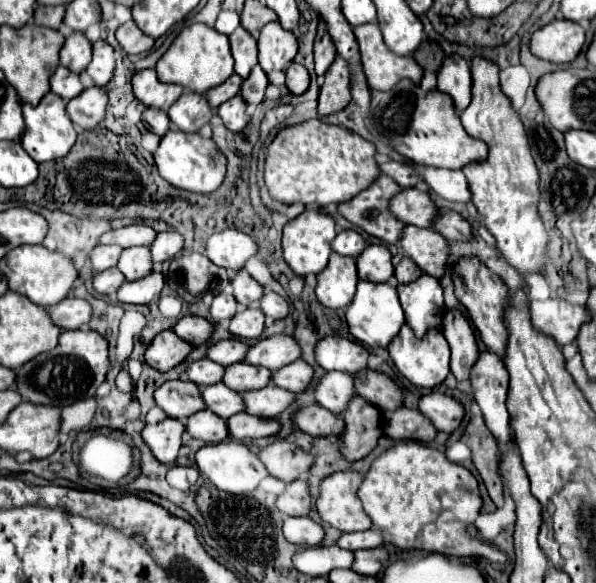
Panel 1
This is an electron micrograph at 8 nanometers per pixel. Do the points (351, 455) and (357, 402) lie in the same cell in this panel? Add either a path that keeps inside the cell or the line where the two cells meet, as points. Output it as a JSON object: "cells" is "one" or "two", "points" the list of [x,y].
{"cells":"one","points":[[355,428]]}

